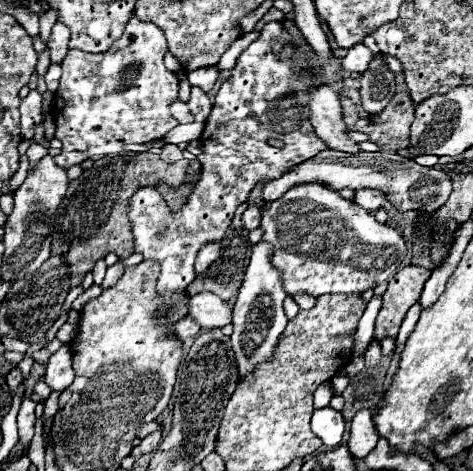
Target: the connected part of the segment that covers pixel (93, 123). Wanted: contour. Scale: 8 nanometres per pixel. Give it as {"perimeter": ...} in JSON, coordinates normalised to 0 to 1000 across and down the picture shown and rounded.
{"perimeter":[[[288,34],[271,47],[262,76],[220,115],[173,115],[148,106],[131,132],[131,166],[118,191],[110,246],[131,323],[114,344],[144,361],[203,327],[249,327],[266,306],[342,297],[376,268],[355,225],[376,212],[376,166],[347,140],[355,89],[347,68]]]}

